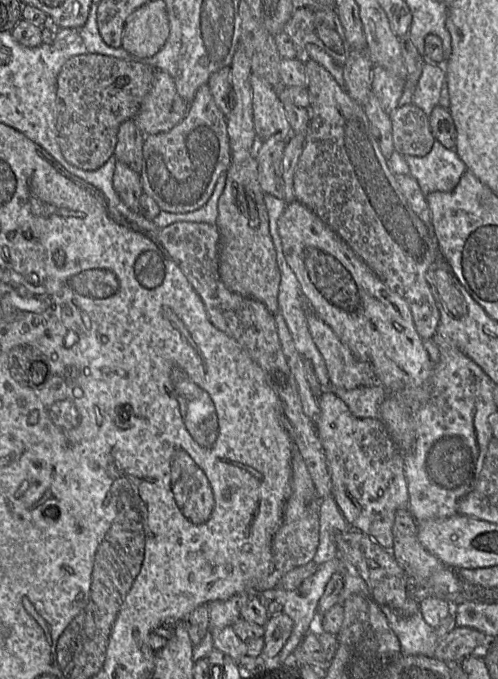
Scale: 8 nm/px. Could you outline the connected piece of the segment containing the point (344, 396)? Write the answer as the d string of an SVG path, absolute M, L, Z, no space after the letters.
M381 384L343 389L333 386L324 388L334 392L358 418L380 418L379 407L387 397L387 390Z

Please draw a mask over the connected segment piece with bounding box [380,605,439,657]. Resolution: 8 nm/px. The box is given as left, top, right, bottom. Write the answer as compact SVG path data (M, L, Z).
M380 605L380 608L398 637L402 655L434 657L439 638L420 613L404 617L386 605Z

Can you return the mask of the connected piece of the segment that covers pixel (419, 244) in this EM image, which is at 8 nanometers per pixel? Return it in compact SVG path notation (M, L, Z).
M308 59L305 71L311 118L294 173L295 199L313 211L391 291L407 302L419 336L423 340L432 338L440 318L426 281L428 268L439 256L433 225L429 230L409 205L372 133L363 106L318 62Z

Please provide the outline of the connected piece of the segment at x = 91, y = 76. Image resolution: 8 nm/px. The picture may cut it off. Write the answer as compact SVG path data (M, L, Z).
M101 54L71 57L57 78L56 130L65 160L78 169L95 171L114 154L119 126L133 119L152 87L155 68Z

